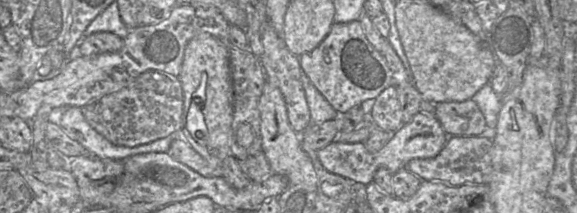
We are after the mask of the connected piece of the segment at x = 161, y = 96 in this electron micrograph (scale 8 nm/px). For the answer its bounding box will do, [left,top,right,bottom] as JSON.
[82,71,184,147]

